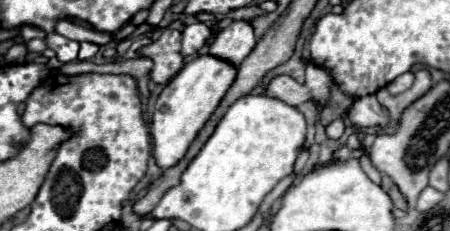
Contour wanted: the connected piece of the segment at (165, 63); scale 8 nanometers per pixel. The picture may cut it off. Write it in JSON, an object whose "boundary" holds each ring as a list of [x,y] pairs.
{"boundary":[[[164,29],[156,41],[136,51],[138,57],[150,57],[154,61],[154,69],[152,69],[154,83],[166,85],[184,67],[184,57],[180,53],[180,41],[182,41],[180,31]]]}

